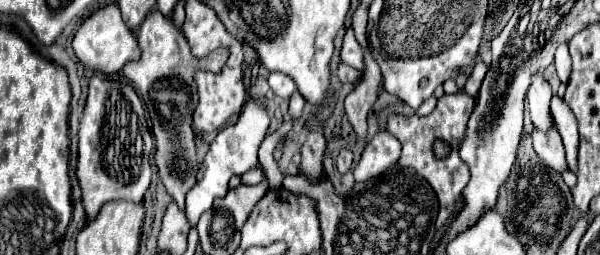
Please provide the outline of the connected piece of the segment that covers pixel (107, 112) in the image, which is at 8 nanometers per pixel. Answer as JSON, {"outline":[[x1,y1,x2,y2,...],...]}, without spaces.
{"outline":[[93,76,89,82,89,96,79,126,79,164,77,178,83,190,83,206,89,220,97,218,97,212,105,202,127,198,131,202,143,202,143,196,151,184,151,154,153,138,145,120,143,104,131,84,119,80,105,80]]}

